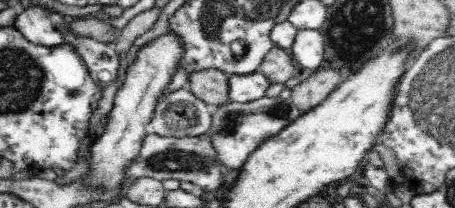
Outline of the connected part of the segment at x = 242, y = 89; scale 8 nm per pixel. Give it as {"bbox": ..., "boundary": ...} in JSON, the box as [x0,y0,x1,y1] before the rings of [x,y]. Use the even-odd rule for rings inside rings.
{"bbox":[228,72,271,103],"boundary":[[[249,72],[248,74],[232,74],[228,80],[228,101],[236,103],[248,103],[264,97],[271,83],[265,75],[260,72]]]}

